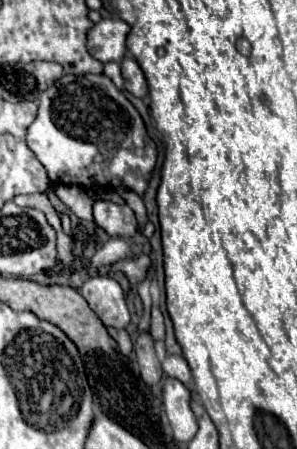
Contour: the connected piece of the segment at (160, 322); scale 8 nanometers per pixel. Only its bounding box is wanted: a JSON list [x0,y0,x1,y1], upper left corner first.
[152,307,164,339]

